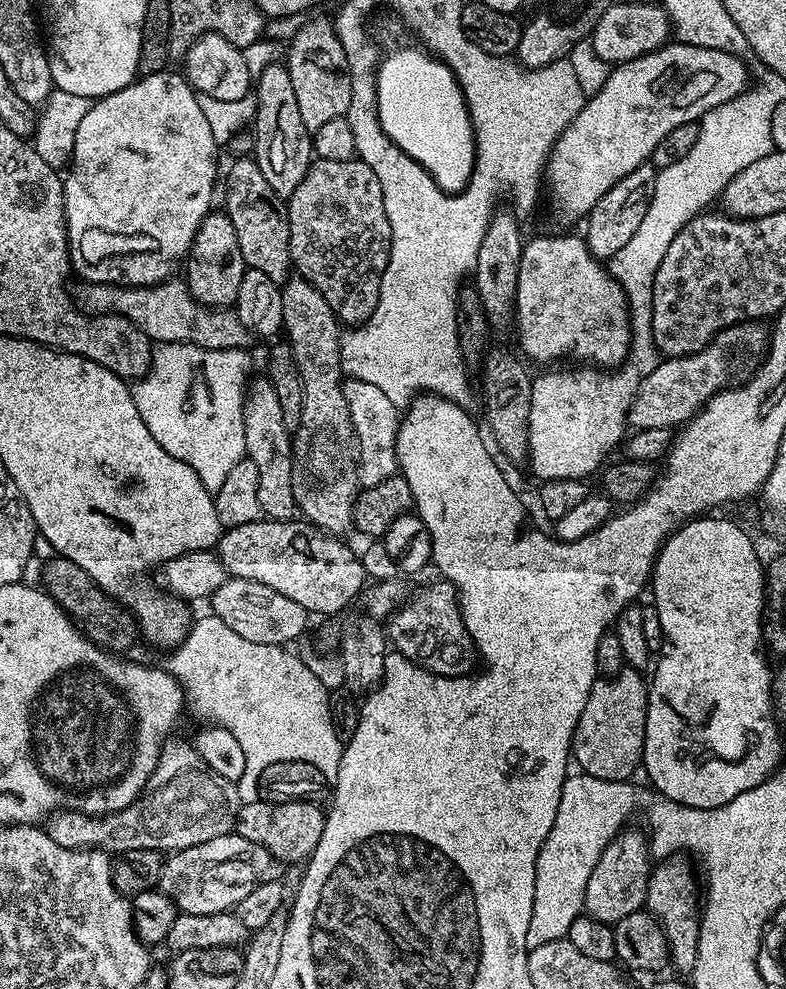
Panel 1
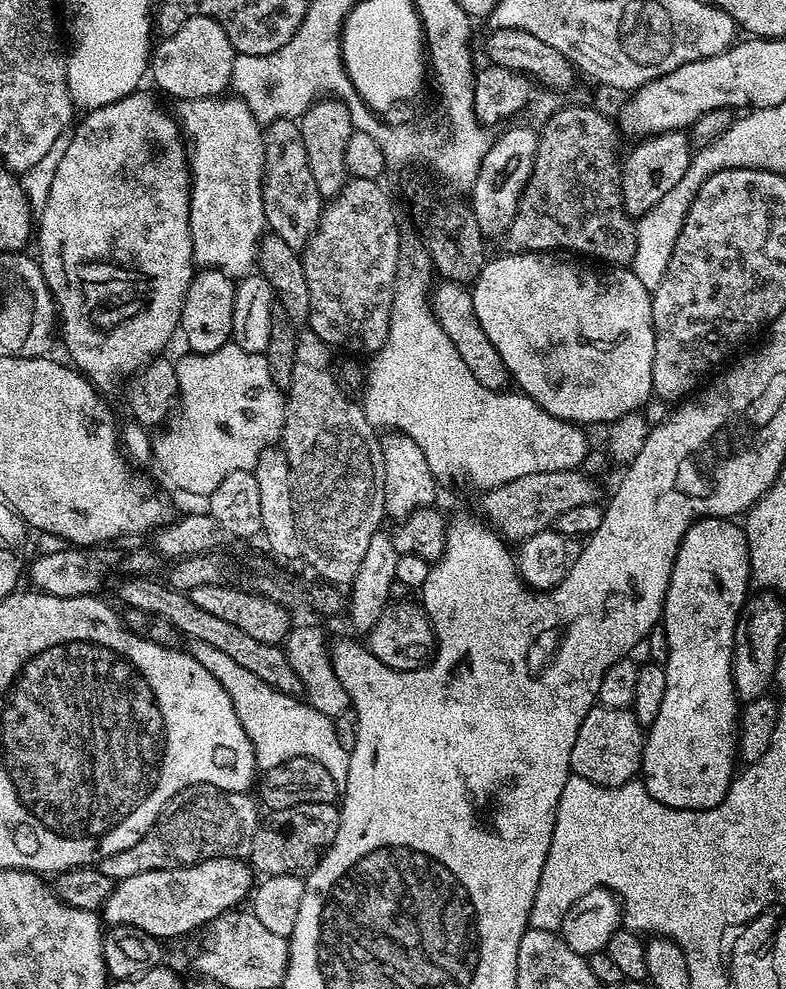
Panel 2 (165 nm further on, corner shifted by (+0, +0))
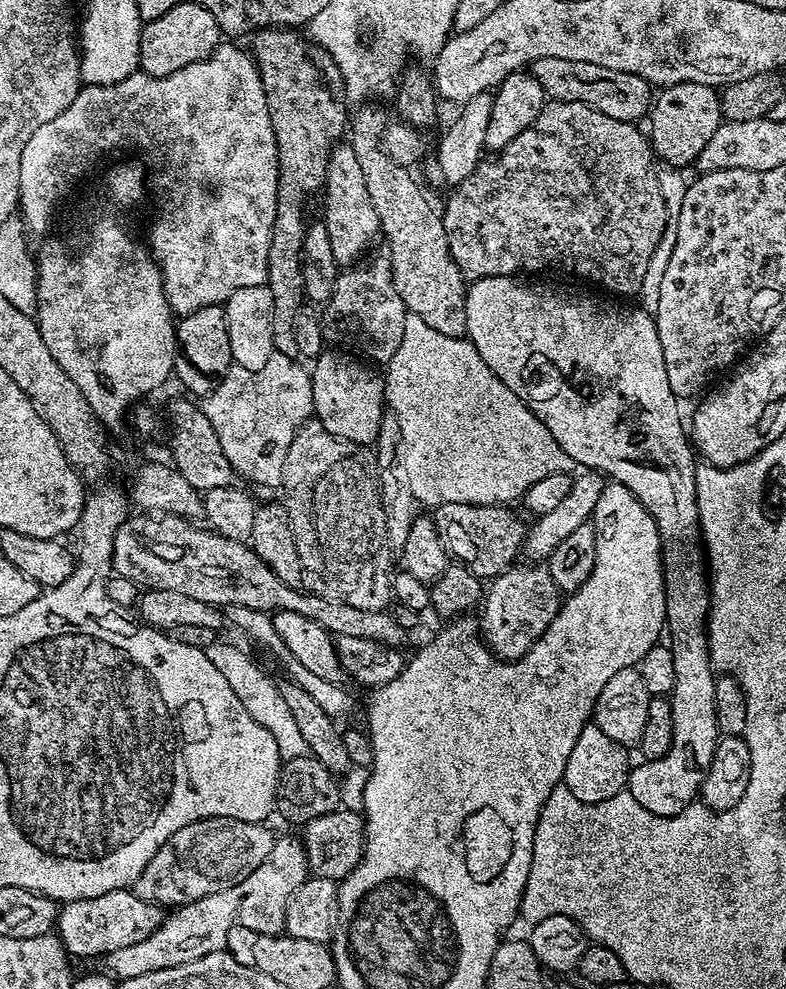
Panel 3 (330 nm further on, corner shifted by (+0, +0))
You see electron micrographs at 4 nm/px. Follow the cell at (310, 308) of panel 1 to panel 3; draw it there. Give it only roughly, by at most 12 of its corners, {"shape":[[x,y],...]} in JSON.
{"shape":[[296,429],[282,503],[302,585],[385,611],[369,449]]}

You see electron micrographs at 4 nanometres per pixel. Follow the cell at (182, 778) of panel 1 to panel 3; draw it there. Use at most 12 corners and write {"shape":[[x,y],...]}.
{"shape":[[190,822],[130,885],[189,904],[254,874],[274,850],[263,823]]}

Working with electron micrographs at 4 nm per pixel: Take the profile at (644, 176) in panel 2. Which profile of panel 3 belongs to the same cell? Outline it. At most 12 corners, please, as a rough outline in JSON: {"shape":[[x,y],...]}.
{"shape":[[698,82],[659,89],[652,151],[699,161],[722,122],[720,92]]}

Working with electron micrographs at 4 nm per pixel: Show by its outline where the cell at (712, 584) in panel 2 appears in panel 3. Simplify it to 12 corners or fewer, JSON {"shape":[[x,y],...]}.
{"shape":[[516,276],[467,339],[565,457],[654,518],[674,654],[650,814],[714,758],[693,447],[651,311]]}

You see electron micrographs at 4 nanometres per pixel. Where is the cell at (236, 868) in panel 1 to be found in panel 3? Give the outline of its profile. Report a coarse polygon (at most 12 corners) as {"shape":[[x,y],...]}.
{"shape":[[130,890],[67,901],[69,957],[103,958],[150,938],[161,905]]}

